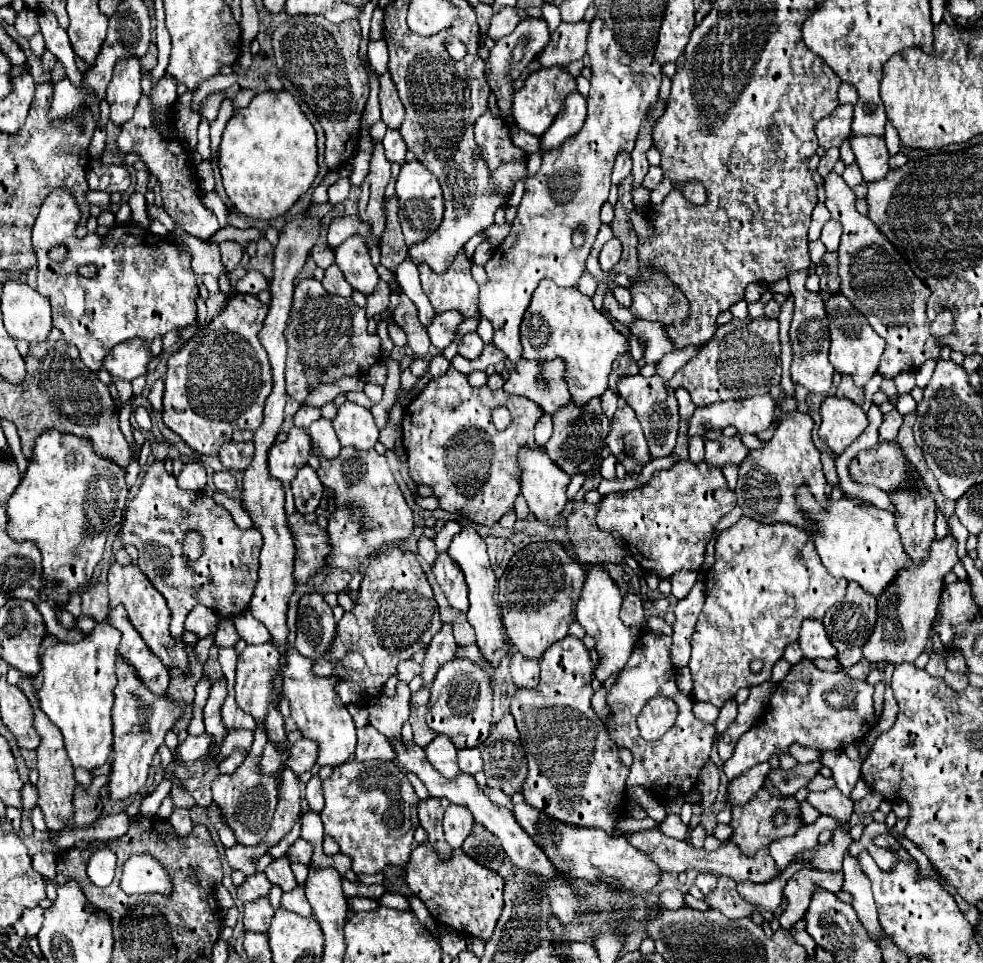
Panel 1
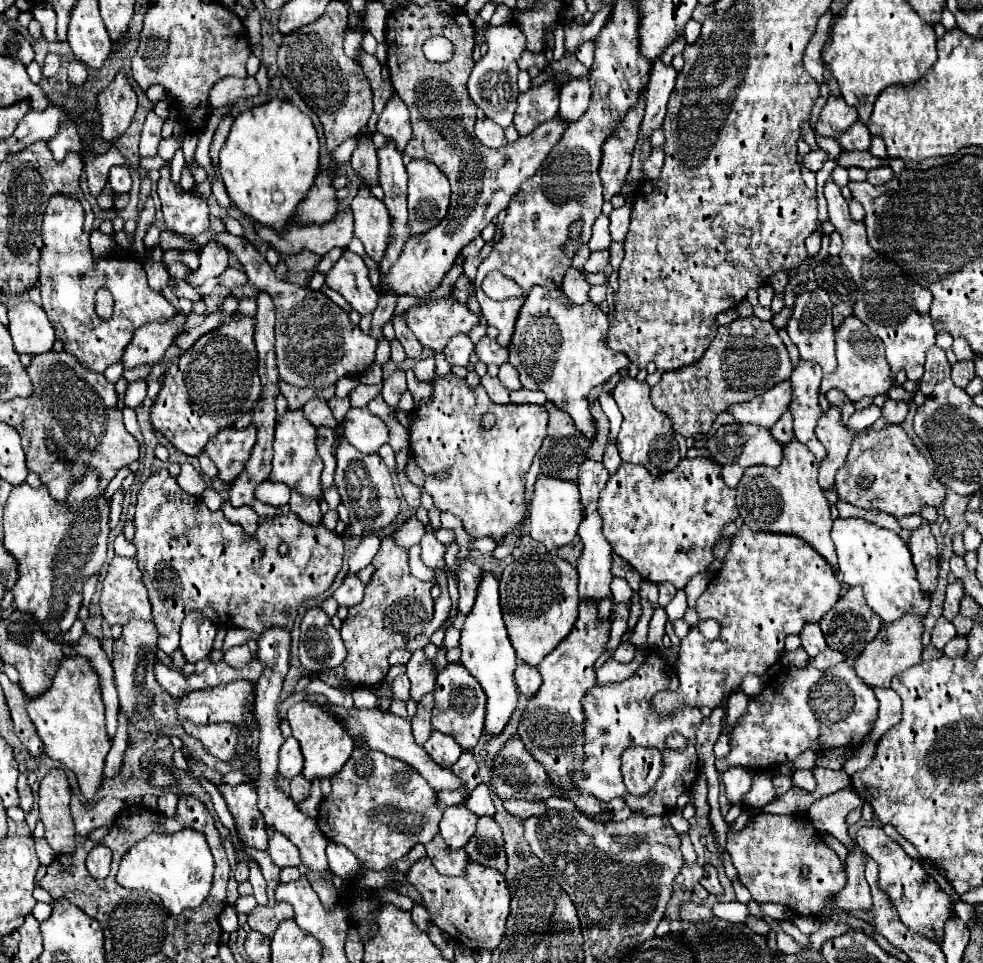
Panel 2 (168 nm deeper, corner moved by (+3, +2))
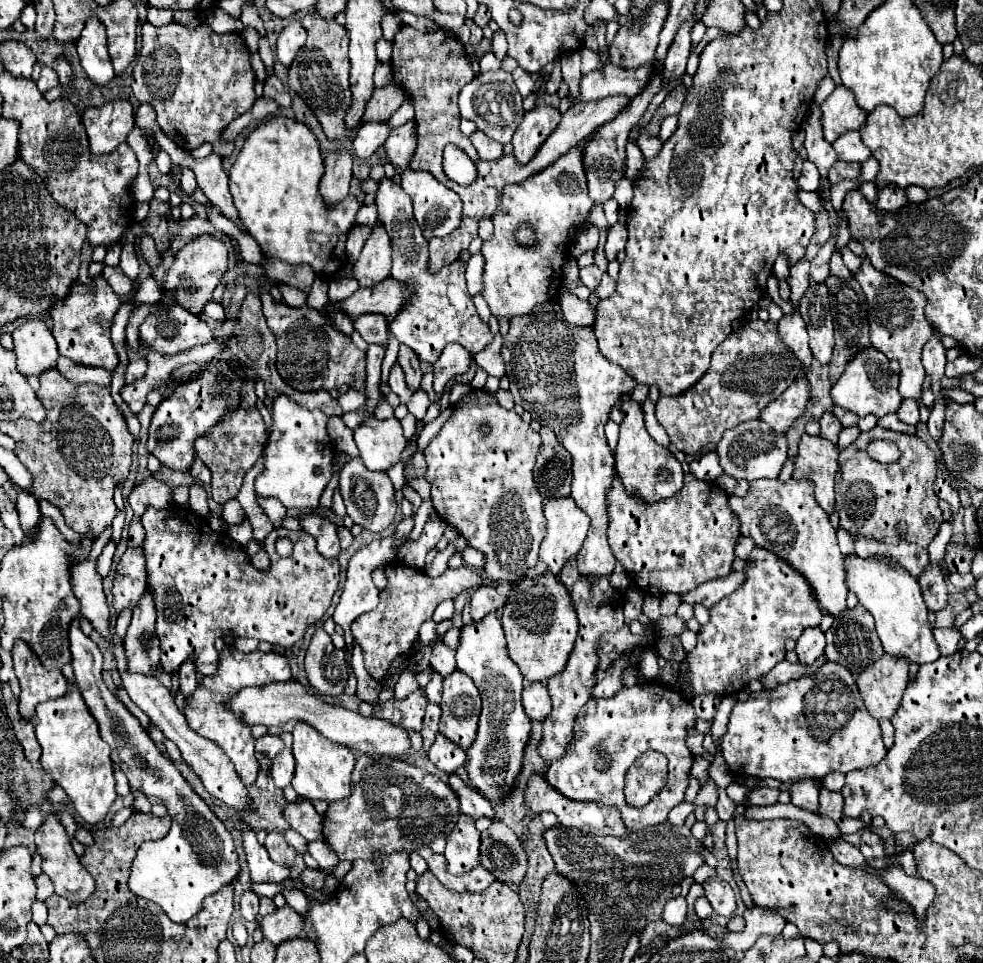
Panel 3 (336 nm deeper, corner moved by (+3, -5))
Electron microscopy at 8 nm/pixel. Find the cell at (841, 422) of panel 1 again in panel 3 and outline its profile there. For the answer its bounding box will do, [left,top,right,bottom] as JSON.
[793,435,839,515]

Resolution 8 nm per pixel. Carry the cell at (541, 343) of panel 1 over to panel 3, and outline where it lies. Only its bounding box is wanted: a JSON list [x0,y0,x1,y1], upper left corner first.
[501,301,637,581]

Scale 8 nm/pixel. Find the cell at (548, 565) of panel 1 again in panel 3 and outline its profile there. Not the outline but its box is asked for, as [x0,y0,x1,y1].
[501,575,577,683]

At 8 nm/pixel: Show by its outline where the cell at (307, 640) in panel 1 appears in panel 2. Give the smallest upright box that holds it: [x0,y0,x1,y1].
[299,608,347,672]

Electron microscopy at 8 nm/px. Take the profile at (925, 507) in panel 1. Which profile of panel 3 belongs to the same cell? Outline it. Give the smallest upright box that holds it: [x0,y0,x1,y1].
[919,565,947,611]

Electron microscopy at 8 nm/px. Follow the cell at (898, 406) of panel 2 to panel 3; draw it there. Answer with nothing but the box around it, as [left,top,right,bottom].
[897,399,919,425]

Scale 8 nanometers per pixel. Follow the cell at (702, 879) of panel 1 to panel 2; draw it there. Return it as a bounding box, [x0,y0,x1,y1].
[701,866,721,894]

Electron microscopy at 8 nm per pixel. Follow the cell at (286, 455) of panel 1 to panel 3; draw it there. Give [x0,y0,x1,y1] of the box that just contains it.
[255,395,335,509]

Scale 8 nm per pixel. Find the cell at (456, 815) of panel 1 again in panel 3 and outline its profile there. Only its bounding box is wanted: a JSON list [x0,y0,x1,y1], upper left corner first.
[443,815,481,875]

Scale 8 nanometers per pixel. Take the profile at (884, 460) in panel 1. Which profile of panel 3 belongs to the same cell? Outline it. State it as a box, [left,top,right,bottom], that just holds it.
[835,425,943,549]

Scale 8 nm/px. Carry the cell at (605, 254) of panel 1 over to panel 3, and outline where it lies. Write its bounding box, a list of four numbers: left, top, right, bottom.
[579,265,601,291]

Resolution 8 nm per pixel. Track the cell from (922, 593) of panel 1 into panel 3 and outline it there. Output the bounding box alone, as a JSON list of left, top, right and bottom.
[857,655,909,719]

